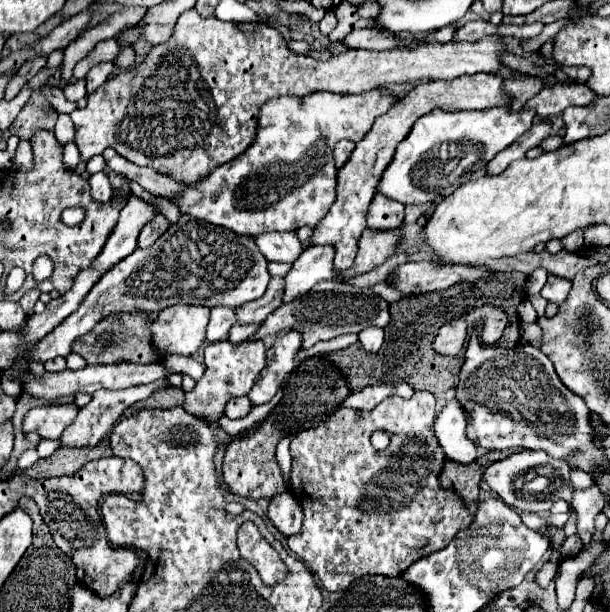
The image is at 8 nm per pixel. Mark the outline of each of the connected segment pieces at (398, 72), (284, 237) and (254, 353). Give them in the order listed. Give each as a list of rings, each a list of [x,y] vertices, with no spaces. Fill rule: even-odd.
[[[194,8],[186,10],[168,42],[160,46],[152,46],[146,58],[112,76],[100,86],[94,94],[88,96],[88,106],[82,110],[74,110],[70,114],[78,144],[80,156],[90,160],[94,154],[102,154],[104,148],[114,148],[126,160],[154,168],[160,174],[174,178],[176,182],[192,184],[194,180],[202,180],[214,168],[234,160],[250,148],[258,130],[258,112],[266,100],[278,96],[294,96],[302,98],[310,92],[334,92],[334,94],[362,94],[374,88],[392,90],[404,82],[418,80],[450,80],[458,76],[472,76],[478,72],[498,72],[504,68],[502,56],[508,52],[502,36],[488,36],[474,44],[466,42],[448,42],[448,44],[420,44],[420,46],[404,46],[396,50],[384,52],[368,52],[368,50],[346,50],[328,62],[318,62],[314,58],[296,54],[288,48],[282,32],[262,24],[262,22],[222,22],[216,18],[202,18]]]
[[[270,232],[256,238],[256,246],[266,256],[266,260],[292,264],[300,254],[302,246],[296,232]]]
[[[230,340],[208,344],[204,350],[206,356],[206,372],[202,380],[194,386],[192,392],[186,392],[184,408],[186,412],[200,416],[208,422],[216,422],[220,416],[224,416],[224,404],[234,396],[246,396],[258,376],[258,372],[266,364],[266,348],[260,340],[244,342],[244,344],[232,344]]]

